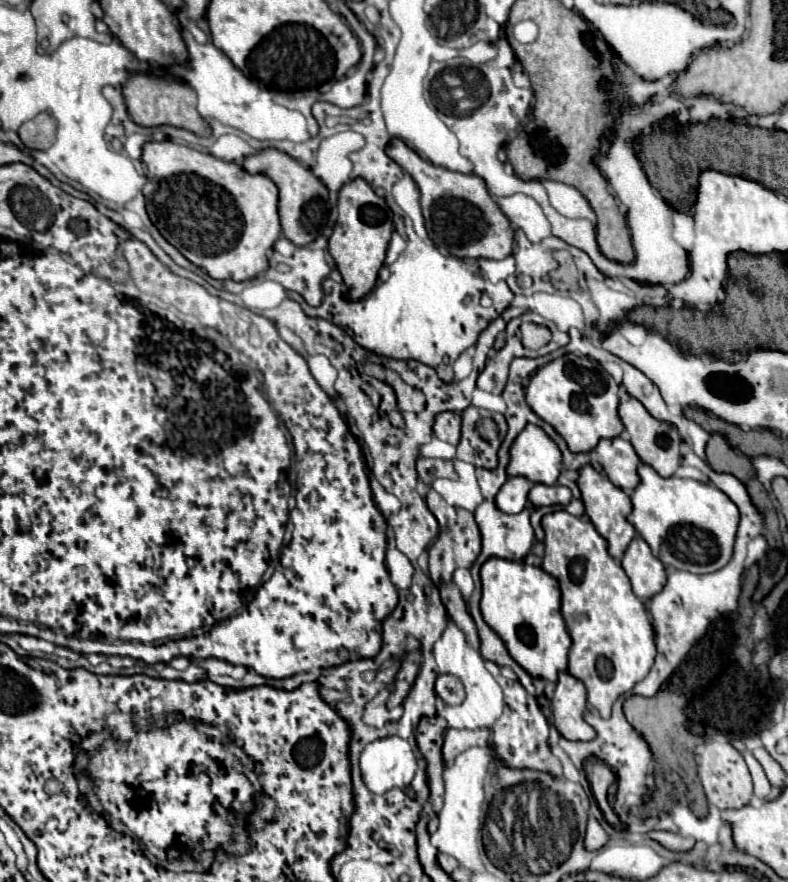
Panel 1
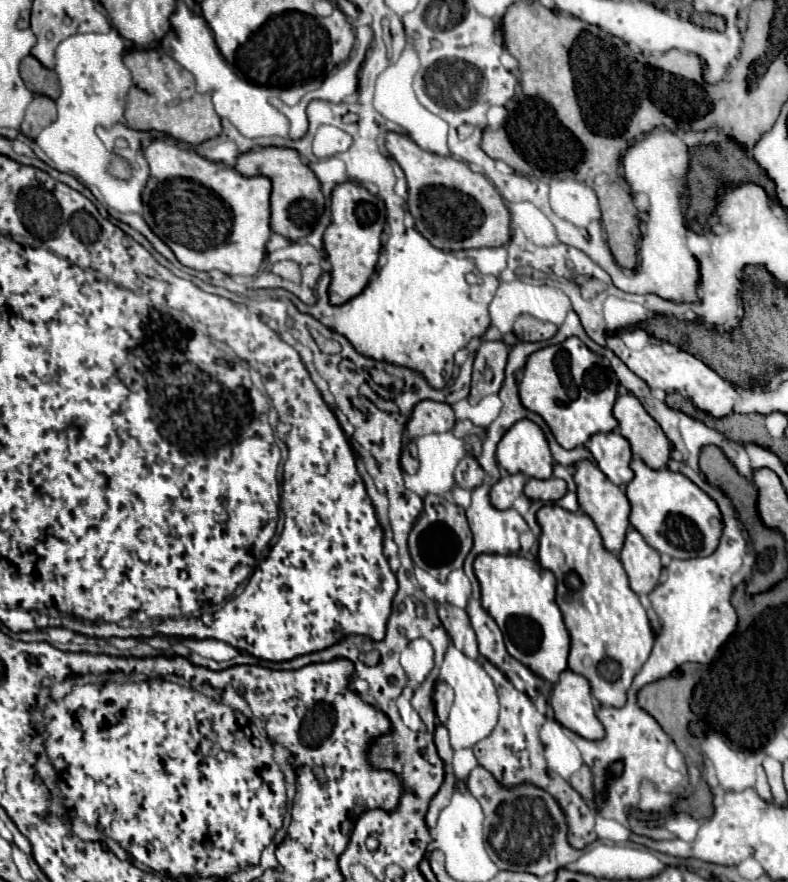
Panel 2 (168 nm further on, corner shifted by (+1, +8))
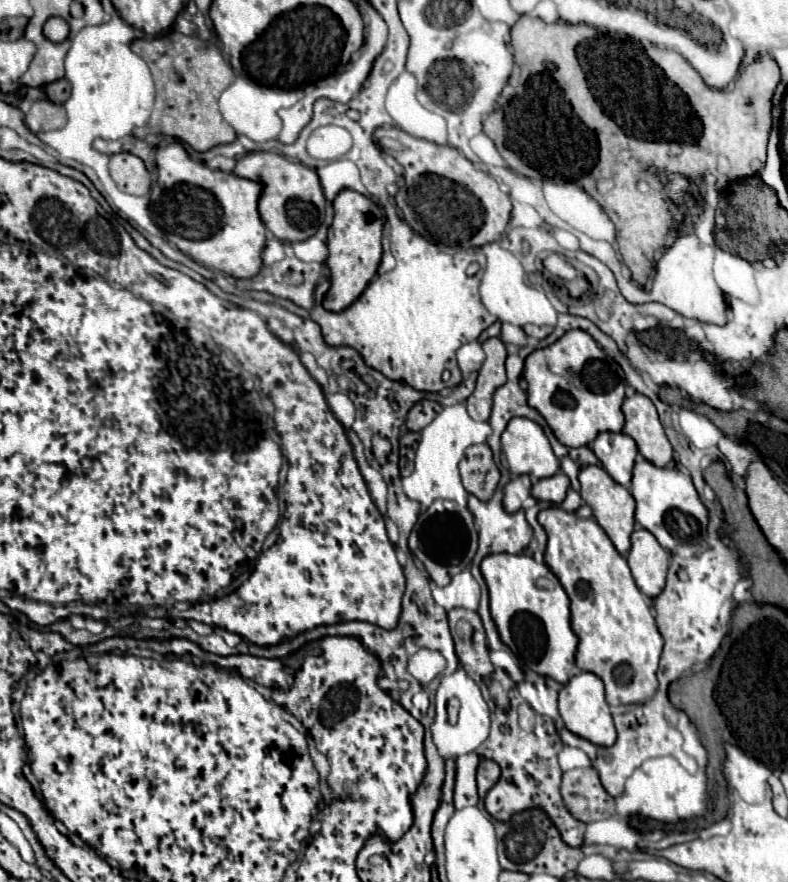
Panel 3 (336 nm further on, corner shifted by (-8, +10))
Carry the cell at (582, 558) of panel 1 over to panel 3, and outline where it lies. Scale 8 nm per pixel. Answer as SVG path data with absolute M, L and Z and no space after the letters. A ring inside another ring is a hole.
M551 506L539 512L539 522L547 532L545 564L563 584L571 600L571 626L579 638L575 664L597 674L605 684L605 696L611 706L619 704L639 704L649 700L657 690L657 666L663 650L663 638L655 626L651 606L643 592L637 588L627 560L615 550L613 542L595 518L579 518L573 512L565 512L559 506Z

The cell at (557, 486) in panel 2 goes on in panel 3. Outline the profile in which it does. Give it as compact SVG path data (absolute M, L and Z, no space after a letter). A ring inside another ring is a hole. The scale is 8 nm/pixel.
M557 472L555 476L537 480L531 488L531 496L537 500L543 500L543 502L561 504L565 500L567 490L569 490L569 478L563 472Z

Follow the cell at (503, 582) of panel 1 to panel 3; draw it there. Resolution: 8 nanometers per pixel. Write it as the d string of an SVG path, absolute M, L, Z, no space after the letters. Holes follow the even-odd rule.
M527 554L485 556L481 562L481 574L489 588L491 616L499 628L501 640L513 650L513 654L521 660L525 668L541 676L549 676L561 684L567 684L575 668L575 650L579 638L571 628L569 598L557 576L549 570L547 564L539 564ZM539 578L551 578L555 586L551 590L539 588Z

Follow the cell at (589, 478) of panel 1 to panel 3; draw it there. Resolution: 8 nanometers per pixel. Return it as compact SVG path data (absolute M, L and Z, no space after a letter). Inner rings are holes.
M583 466L579 472L579 482L581 482L581 498L593 510L593 516L599 522L599 526L611 538L613 546L621 554L627 554L631 546L629 538L635 526L635 500L631 492L625 486L617 484L601 466Z

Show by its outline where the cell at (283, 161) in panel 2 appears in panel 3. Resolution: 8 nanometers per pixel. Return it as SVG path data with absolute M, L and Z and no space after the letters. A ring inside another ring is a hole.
M249 152L237 160L233 172L241 178L249 178L263 184L259 214L267 230L271 230L279 240L301 242L317 232L325 216L325 196L319 176L313 168L307 168L301 162L289 160L275 152Z

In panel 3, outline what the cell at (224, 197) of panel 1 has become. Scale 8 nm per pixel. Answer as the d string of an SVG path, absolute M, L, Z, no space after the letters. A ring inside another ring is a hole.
M179 142L157 148L155 162L161 196L153 202L151 214L163 238L209 270L253 278L263 266L261 254L267 240L267 228L257 208L263 186L231 172L207 168L193 160Z

